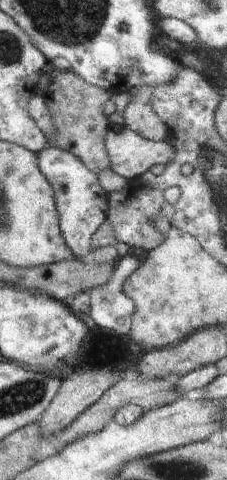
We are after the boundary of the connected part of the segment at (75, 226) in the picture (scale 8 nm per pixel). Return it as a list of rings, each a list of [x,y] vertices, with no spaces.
[[[45,147],[36,156],[36,164],[54,190],[63,238],[73,250],[75,258],[84,258],[85,251],[92,248],[92,236],[108,218],[108,194],[101,188],[96,174],[74,154],[59,147]]]

